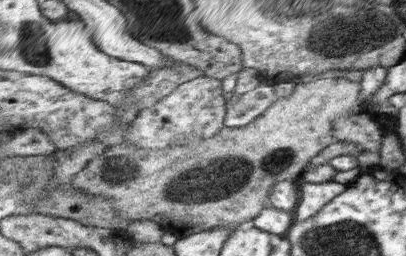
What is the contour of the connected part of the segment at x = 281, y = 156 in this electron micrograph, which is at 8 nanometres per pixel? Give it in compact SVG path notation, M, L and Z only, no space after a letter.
M340 75L335 78L327 77L325 79L312 80L309 84L298 84L297 90L295 90L293 96L278 100L276 104L270 107L262 116L259 116L254 122L240 129L225 127L222 129L222 132L214 137L205 138L205 140L186 141L186 144L174 144L174 146L168 146L167 148L157 150L137 148L137 146L131 146L128 141L111 144L108 150L102 153L102 156L98 156L90 161L87 168L73 178L72 184L75 188L86 192L86 194L90 192L93 196L103 196L104 198L113 200L116 203L116 213L118 213L118 217L120 217L119 221L122 225L138 219L149 219L150 221L158 223L167 233L175 234L179 239L203 231L216 230L218 228L234 229L239 226L248 226L258 218L263 210L271 206L271 192L278 185L278 182L295 179L300 181L305 170L304 168L307 168L307 165L310 164L310 160L321 150L324 150L326 146L330 146L330 144L336 142L337 136L335 135L335 130L337 130L337 128L334 127L334 121L338 120L340 117L351 116L350 112L344 112L344 110L342 110L342 106L354 104L354 102L358 100L358 94L360 94L359 82L344 79Z

